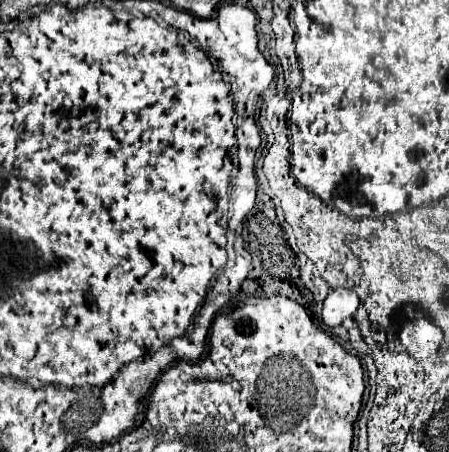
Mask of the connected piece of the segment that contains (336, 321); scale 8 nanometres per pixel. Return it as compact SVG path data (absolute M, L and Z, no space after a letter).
M334 288L324 300L322 320L330 328L340 326L346 318L354 316L356 308L358 308L358 296L356 296L354 290L350 290L350 288Z

